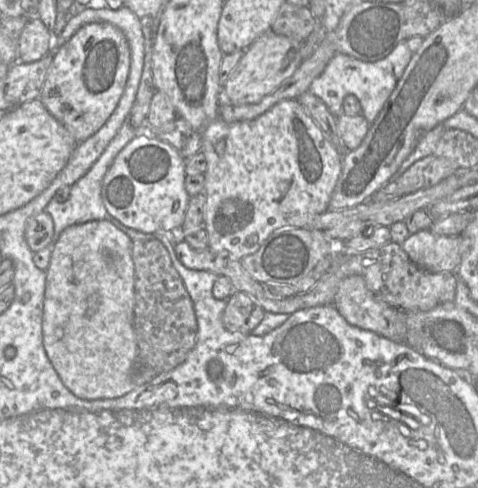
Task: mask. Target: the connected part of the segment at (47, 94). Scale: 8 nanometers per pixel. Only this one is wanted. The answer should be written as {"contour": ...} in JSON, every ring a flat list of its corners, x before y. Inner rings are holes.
{"contour":[[110,23,87,24,54,52,38,99,48,112,67,129,76,143,83,142,94,135,116,109,127,83,130,60,127,39,119,28]]}

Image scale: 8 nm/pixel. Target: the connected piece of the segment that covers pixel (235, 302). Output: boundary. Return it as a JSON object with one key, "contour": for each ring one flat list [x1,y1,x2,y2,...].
{"contour":[[234,291,227,300,222,321,234,333,249,334,264,318,265,310,248,294]]}

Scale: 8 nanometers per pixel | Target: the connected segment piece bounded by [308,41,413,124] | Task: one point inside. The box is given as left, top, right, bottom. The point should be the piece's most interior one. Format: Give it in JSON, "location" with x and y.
{"location":[372,83]}

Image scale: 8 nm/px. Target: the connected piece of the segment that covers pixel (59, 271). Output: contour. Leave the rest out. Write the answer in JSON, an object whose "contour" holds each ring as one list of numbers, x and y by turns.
{"contour":[[108,220,75,224,63,230,52,247,46,270,42,342,63,384,86,400,122,396,152,380,157,373,140,363,134,332,135,269,133,241]]}

